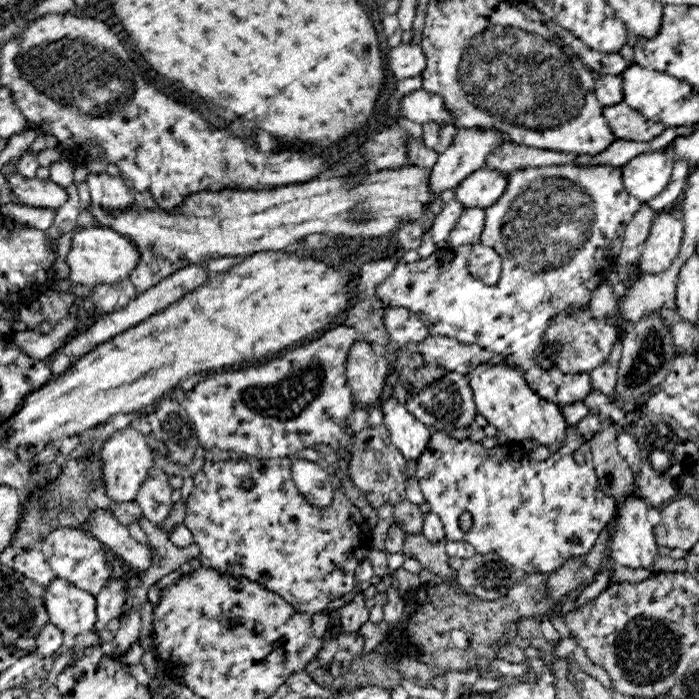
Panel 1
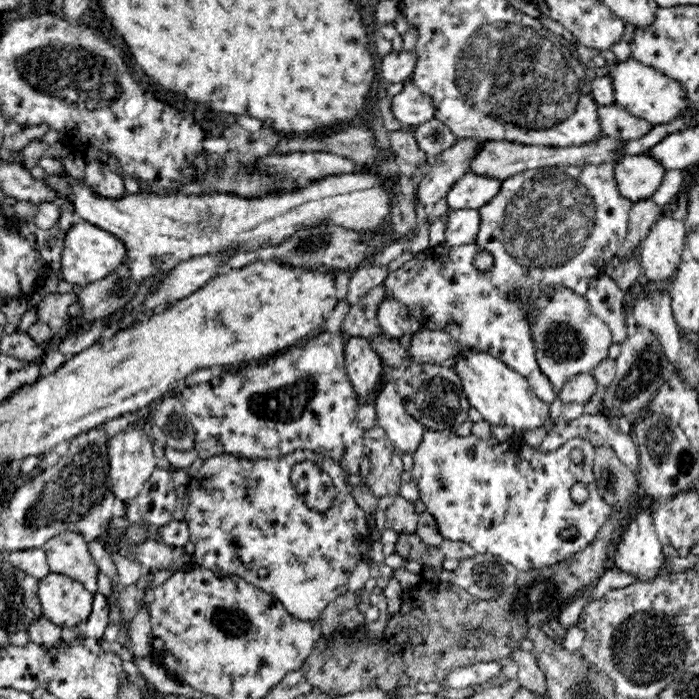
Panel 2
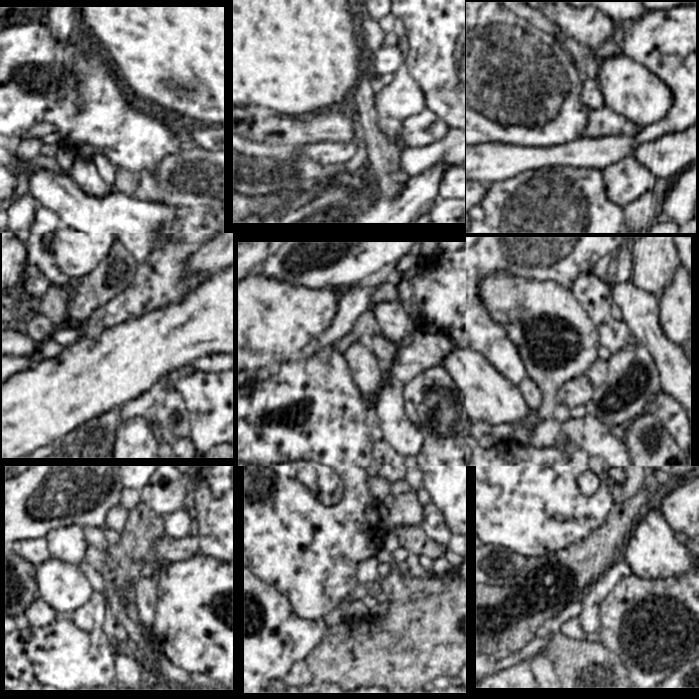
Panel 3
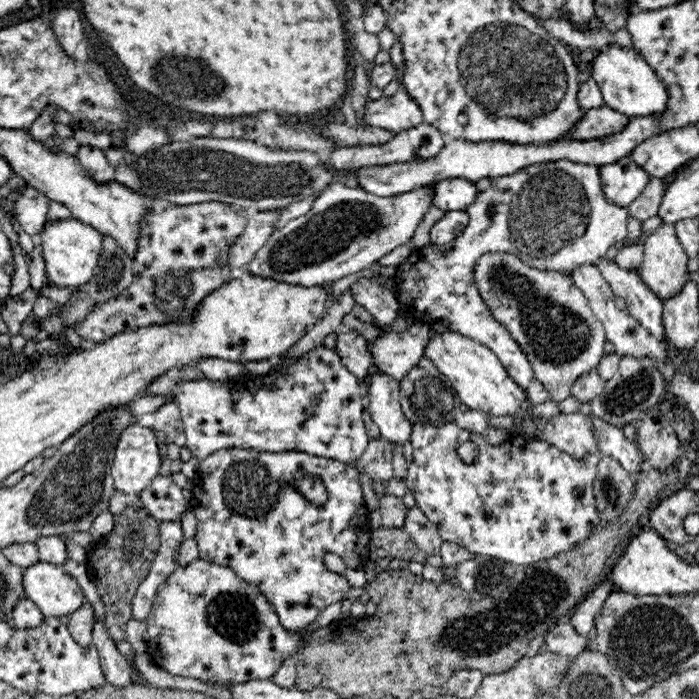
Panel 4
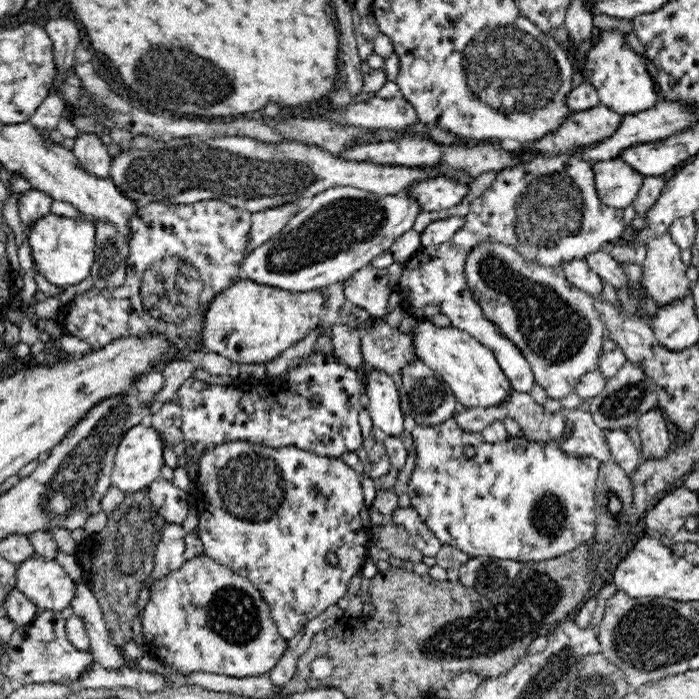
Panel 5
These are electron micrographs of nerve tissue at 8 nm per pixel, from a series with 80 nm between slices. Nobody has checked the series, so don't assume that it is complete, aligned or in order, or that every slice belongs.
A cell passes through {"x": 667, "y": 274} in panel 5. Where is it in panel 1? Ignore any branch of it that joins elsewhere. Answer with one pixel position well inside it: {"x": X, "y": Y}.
{"x": 664, "y": 245}

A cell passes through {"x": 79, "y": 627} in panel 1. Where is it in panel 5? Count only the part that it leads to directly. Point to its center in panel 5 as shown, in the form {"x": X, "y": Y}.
{"x": 40, "y": 579}

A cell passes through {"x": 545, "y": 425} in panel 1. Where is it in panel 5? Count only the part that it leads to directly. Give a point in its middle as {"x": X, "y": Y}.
{"x": 469, "y": 367}

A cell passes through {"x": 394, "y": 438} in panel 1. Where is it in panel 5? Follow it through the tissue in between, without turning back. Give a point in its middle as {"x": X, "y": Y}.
{"x": 386, "y": 410}

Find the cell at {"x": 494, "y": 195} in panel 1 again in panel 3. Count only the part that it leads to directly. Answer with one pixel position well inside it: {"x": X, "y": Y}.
{"x": 458, "y": 183}

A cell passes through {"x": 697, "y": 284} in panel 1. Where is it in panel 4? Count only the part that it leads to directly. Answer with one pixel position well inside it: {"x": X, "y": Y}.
{"x": 682, "y": 325}

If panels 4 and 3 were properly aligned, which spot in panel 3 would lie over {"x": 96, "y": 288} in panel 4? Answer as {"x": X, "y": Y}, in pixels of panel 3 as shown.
{"x": 97, "y": 279}

